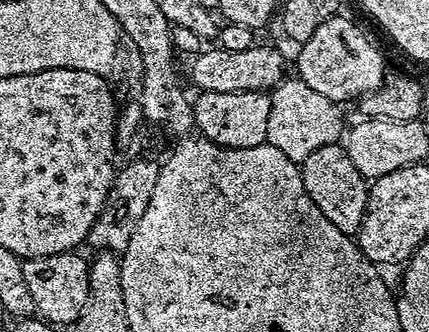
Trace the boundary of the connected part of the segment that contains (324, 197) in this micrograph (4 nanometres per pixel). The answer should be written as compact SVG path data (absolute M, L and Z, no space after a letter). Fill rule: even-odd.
M343 145L323 146L310 152L310 156L299 163L299 168L304 191L310 196L314 208L318 208L318 212L343 234L355 235L364 215L369 183L356 171L354 164L350 164Z

